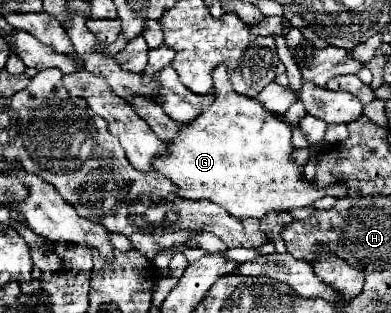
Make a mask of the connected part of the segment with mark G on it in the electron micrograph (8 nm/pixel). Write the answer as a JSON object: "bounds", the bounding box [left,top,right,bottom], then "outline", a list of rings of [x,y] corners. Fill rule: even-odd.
{"bounds":[154,65,348,219],"outline":[[[218,65],[212,75],[214,103],[168,143],[168,157],[154,161],[154,167],[180,187],[180,195],[194,201],[214,201],[240,219],[264,219],[270,211],[306,207],[324,195],[348,195],[346,183],[318,187],[300,173],[302,167],[292,159],[296,151],[292,145],[292,123],[270,113],[258,99],[236,93],[224,65]]]}

